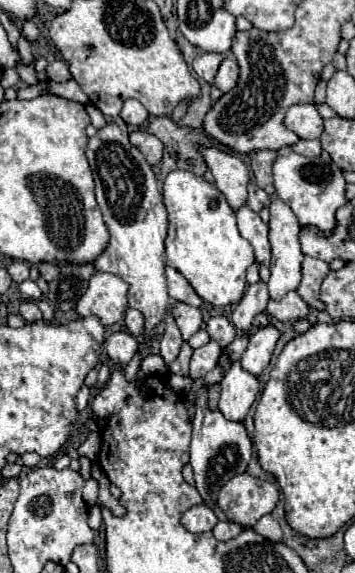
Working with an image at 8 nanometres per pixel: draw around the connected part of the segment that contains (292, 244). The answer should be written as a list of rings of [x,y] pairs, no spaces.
[[[273,198],[269,210],[271,210],[271,220],[269,220],[269,240],[271,240],[269,294],[273,300],[277,300],[277,298],[283,298],[287,292],[297,290],[297,286],[301,282],[301,264],[303,264],[305,256],[301,252],[301,242],[299,242],[301,226],[299,226],[295,214],[289,210],[289,206],[285,206],[279,198]]]

